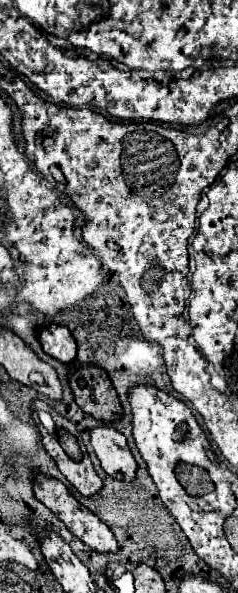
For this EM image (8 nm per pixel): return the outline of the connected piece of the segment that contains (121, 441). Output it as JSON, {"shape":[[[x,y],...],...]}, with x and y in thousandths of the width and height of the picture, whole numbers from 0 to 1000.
{"shape":[[[466,715],[399,722],[382,728],[382,749],[433,793],[466,806],[500,813],[559,813],[576,806],[576,779],[534,749],[534,739]]]}

